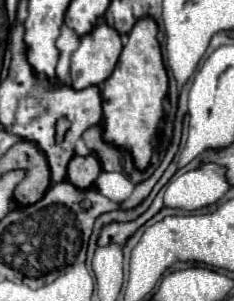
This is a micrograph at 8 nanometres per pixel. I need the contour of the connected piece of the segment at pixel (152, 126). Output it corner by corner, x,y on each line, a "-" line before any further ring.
140,19
128,33
128,43
122,49
118,65
102,89
102,137
110,145
126,149
138,171
144,171
150,165
154,153
152,141
156,139
164,115
164,99
168,95
168,73
156,35
156,23
152,19

